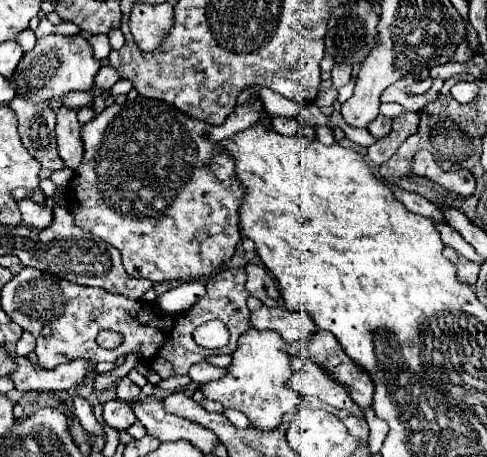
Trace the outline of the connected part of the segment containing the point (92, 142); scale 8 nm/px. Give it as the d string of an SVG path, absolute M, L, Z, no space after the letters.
M136 97L126 99L124 103L112 103L92 121L82 125L84 157L66 185L66 207L74 215L78 227L120 251L128 275L154 283L174 279L196 281L228 261L242 239L238 229L238 207L246 189L236 179L236 161L218 145L218 141L230 139L258 123L262 113L264 107L260 101L248 101L236 105L230 117L220 127L214 127L190 119L176 107L156 99Z

